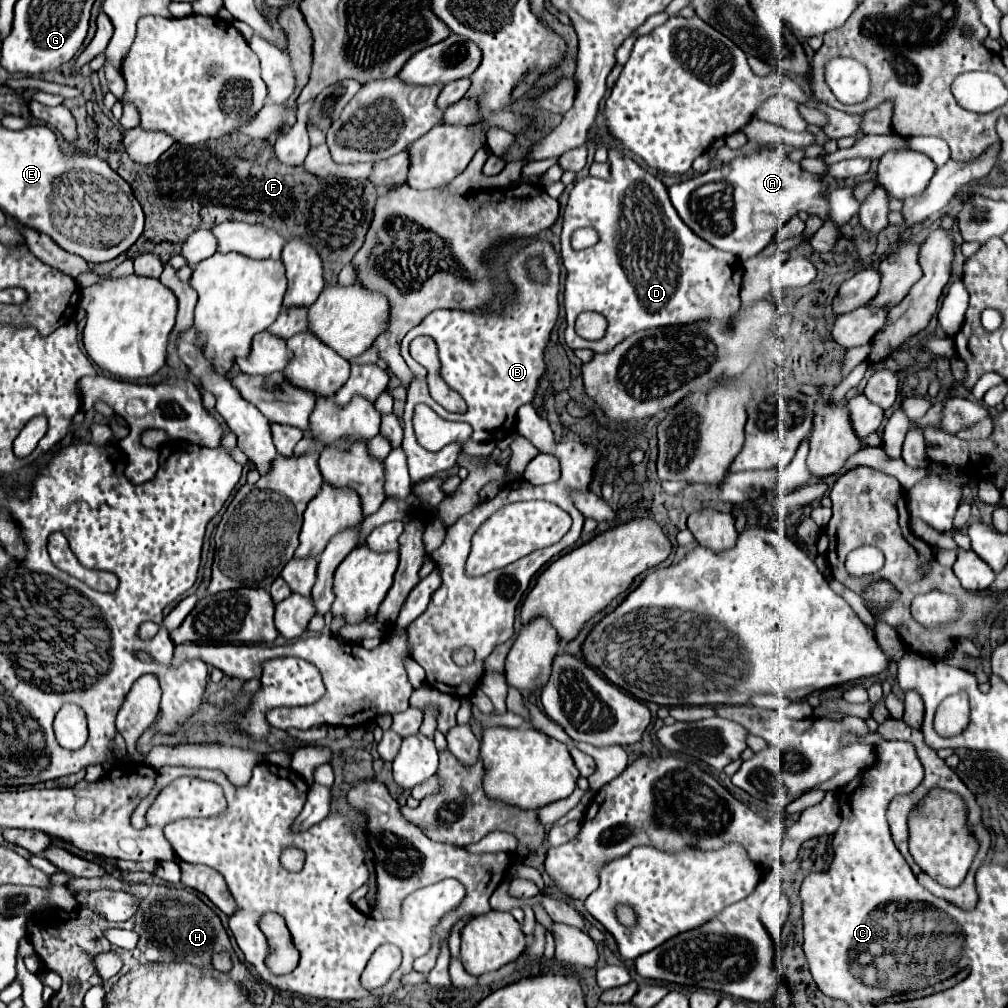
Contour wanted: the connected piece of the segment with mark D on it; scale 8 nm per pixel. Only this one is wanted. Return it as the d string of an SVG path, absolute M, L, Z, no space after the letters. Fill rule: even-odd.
M610 148L610 178L582 178L576 180L570 190L566 212L564 212L564 228L562 228L562 264L568 270L566 286L564 286L564 308L566 308L566 344L576 348L590 348L594 352L608 352L626 336L656 328L656 326L672 326L672 324L690 324L694 320L716 318L726 320L740 308L740 284L742 284L742 266L740 260L730 254L706 244L706 240L698 238L686 224L678 218L674 210L668 188L650 172L640 168L632 158L624 156L622 150ZM578 228L594 228L598 232L598 242L584 250L574 250L570 244L570 236ZM580 312L598 312L606 318L608 328L600 340L584 340L574 332L574 320Z

